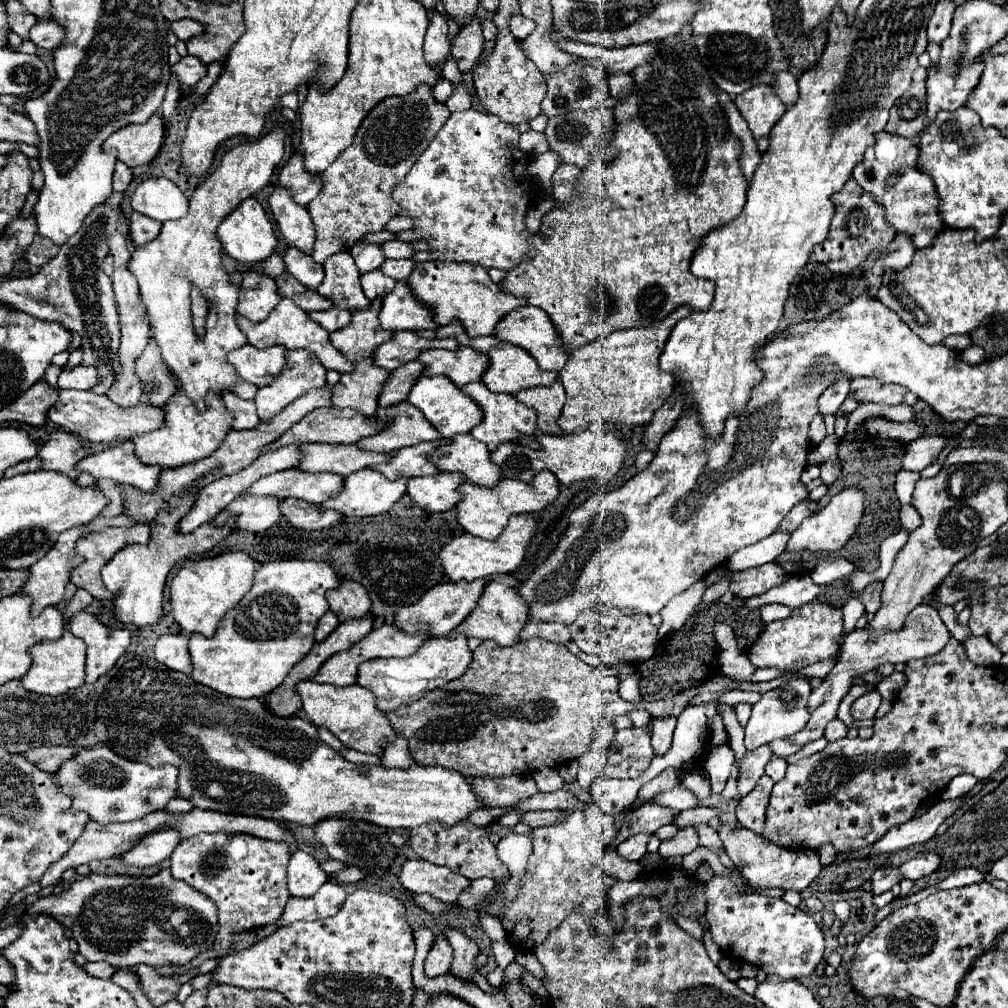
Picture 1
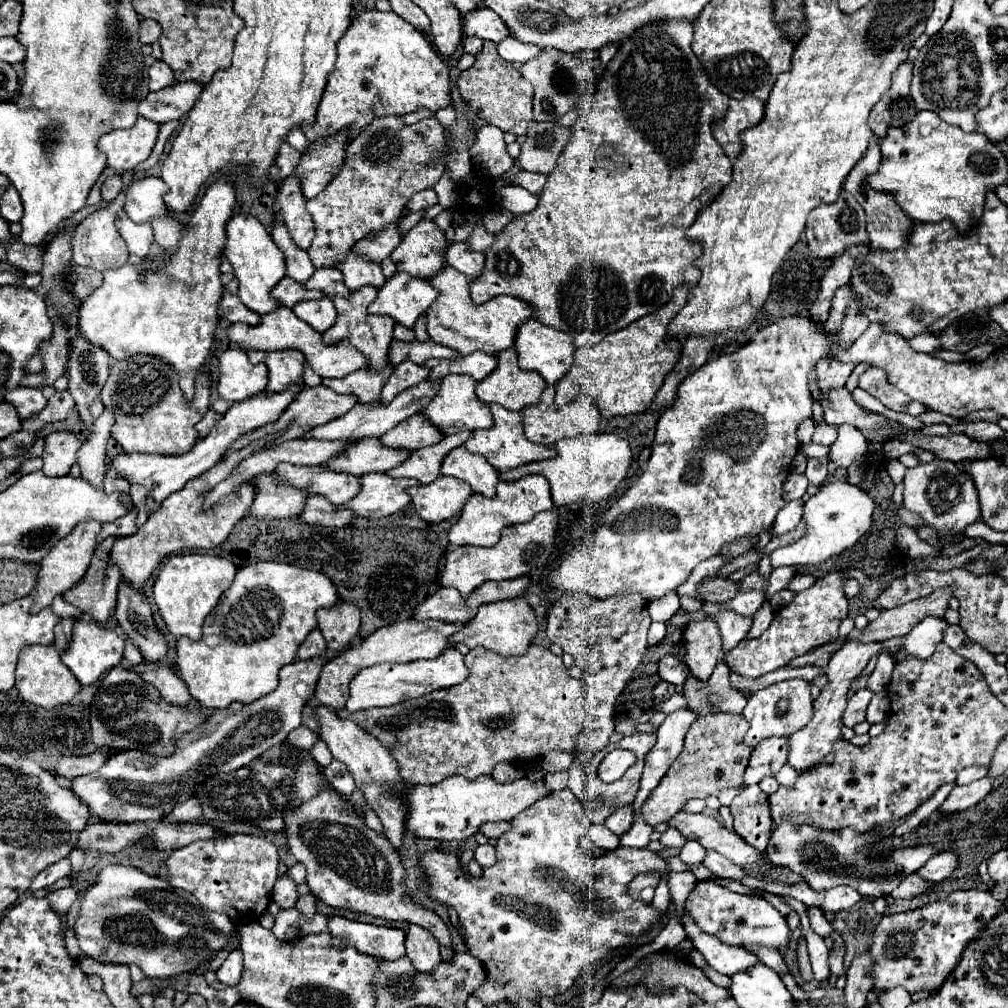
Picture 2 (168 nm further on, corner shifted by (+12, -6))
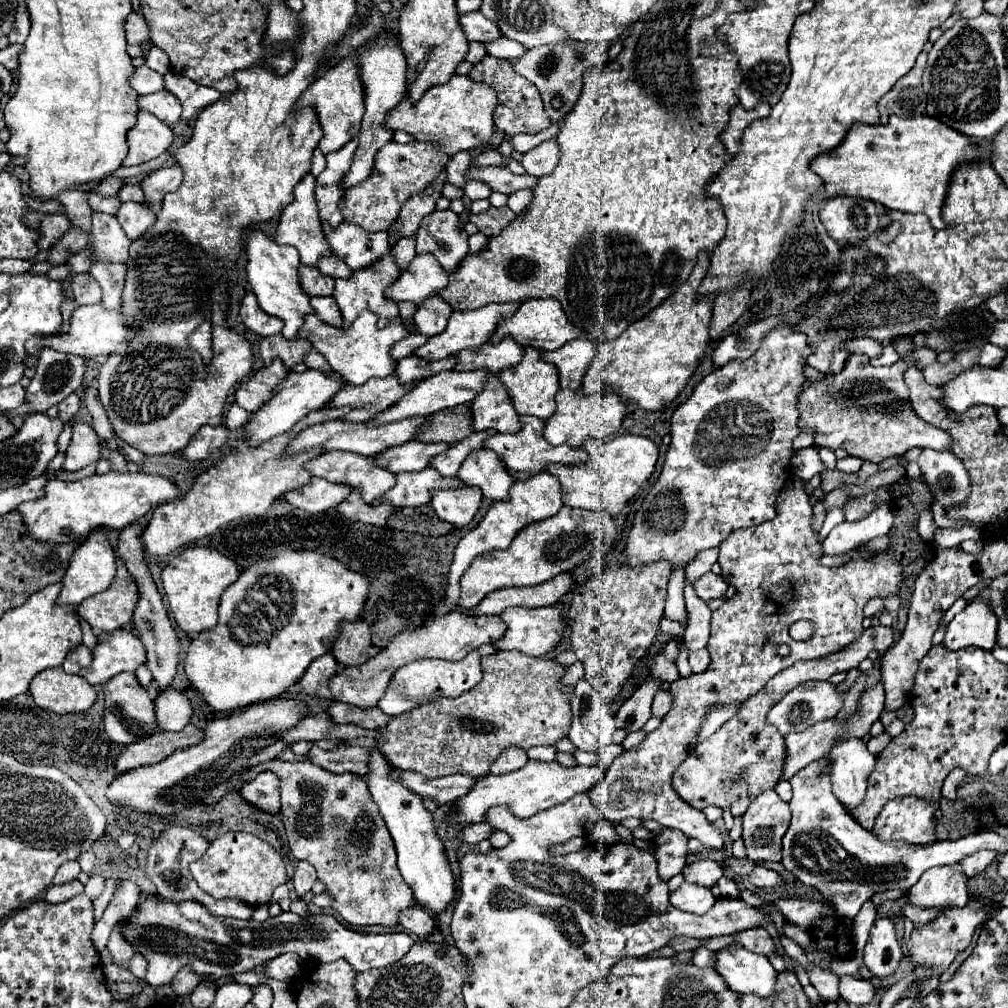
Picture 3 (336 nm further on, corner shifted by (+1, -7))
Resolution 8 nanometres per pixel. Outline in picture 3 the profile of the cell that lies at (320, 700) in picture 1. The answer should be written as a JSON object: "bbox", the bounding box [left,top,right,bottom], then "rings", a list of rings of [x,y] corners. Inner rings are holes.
{"bbox":[367,748,455,914],"rings":[[[371,748],[369,752],[369,760],[367,760],[367,786],[369,792],[375,800],[375,804],[381,810],[381,816],[391,832],[391,838],[395,842],[397,848],[397,866],[405,878],[405,882],[413,888],[415,898],[429,906],[435,914],[443,912],[445,906],[453,900],[455,890],[453,890],[453,874],[449,868],[449,862],[445,858],[445,850],[443,850],[443,842],[439,840],[435,826],[433,826],[433,816],[427,810],[423,796],[419,796],[417,792],[409,790],[407,786],[401,784],[401,780],[393,774],[395,766],[391,766],[391,762],[387,762],[387,756],[383,756],[379,750]]]}

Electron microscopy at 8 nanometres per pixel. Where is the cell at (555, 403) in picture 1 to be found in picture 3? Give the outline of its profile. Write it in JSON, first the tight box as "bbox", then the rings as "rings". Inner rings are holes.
{"bbox":[545,388,625,448],"rings":[[[569,388],[559,390],[555,396],[557,402],[557,410],[551,418],[545,420],[545,440],[549,444],[561,446],[573,446],[579,448],[581,442],[587,436],[595,436],[595,438],[609,438],[613,436],[619,428],[621,428],[621,420],[625,416],[625,402],[615,394],[615,392],[605,392],[605,394],[593,394],[593,396],[583,396],[579,392],[571,392]]]}

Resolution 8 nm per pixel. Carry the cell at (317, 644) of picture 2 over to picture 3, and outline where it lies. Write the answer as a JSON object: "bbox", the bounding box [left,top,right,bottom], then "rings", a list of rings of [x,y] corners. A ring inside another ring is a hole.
{"bbox":[299,650,341,698],"rings":[[[329,650],[327,654],[323,654],[311,662],[307,672],[299,680],[299,686],[305,694],[315,694],[321,698],[333,698],[329,688],[327,688],[327,682],[339,670],[341,670],[341,666],[339,666],[339,662],[335,662],[335,658],[331,658],[331,650]]]}

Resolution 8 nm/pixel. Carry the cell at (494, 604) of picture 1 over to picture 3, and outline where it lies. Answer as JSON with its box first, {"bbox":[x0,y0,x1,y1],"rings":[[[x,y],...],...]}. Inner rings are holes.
{"bbox":[493,606,563,656],"rings":[[[543,606],[543,608],[507,608],[501,614],[501,620],[507,624],[507,630],[501,640],[493,646],[497,650],[519,650],[527,656],[545,656],[551,652],[563,636],[563,618],[557,606]]]}

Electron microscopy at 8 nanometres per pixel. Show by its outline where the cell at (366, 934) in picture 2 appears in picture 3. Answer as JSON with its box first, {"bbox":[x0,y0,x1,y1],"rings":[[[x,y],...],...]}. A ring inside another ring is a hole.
{"bbox":[123,896,415,986],"rings":[[[159,896],[143,898],[131,912],[131,916],[123,920],[123,938],[127,938],[127,942],[131,942],[131,946],[135,946],[135,950],[149,962],[151,978],[147,978],[147,982],[151,982],[151,986],[169,984],[185,966],[189,966],[195,974],[221,978],[249,972],[257,964],[285,952],[295,952],[305,960],[311,958],[315,962],[335,962],[339,958],[345,958],[357,972],[363,972],[383,968],[391,962],[401,960],[407,954],[409,946],[415,944],[409,934],[401,932],[353,932],[327,914],[301,918],[293,912],[285,912],[281,916],[267,918],[261,924],[253,920],[215,918],[199,902],[167,902]]]}

